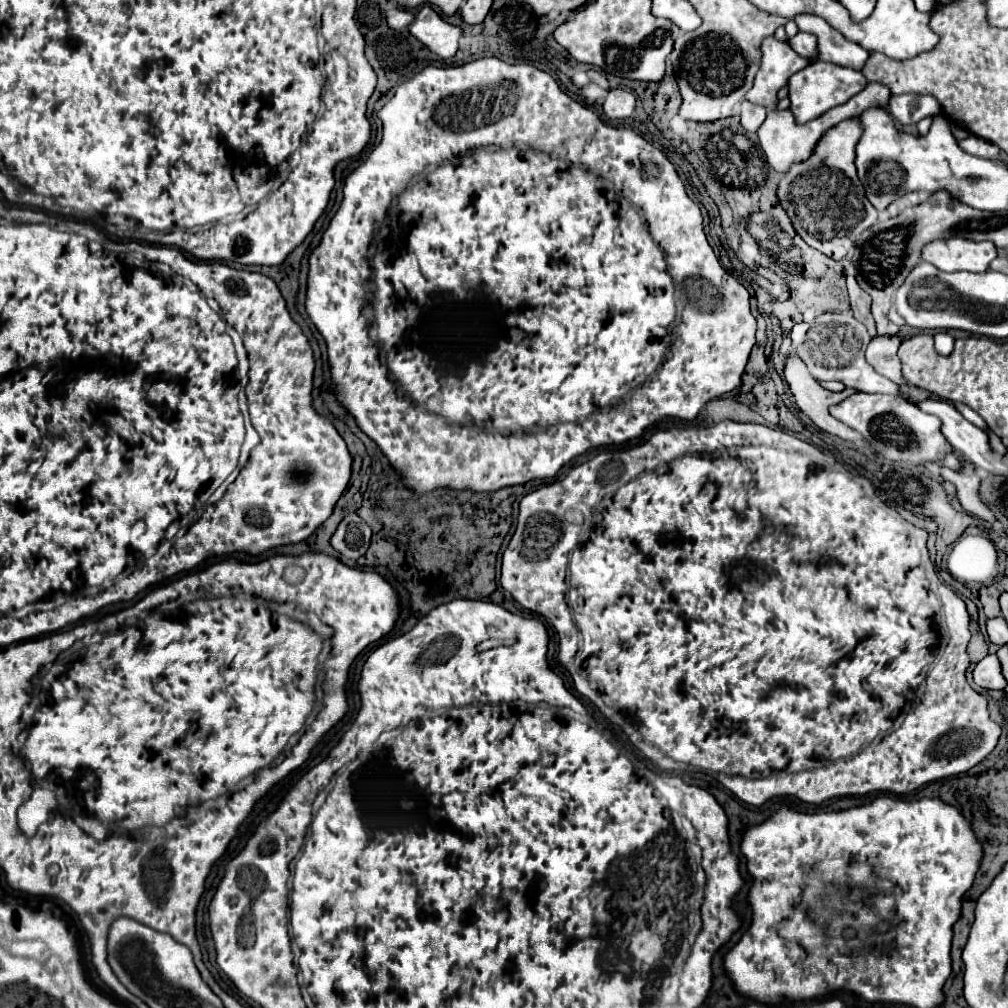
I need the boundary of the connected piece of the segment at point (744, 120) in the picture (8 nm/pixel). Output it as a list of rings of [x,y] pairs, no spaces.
[[[747,100],[741,104],[741,126],[743,126],[749,134],[753,134],[753,132],[759,130],[759,126],[761,126],[763,120],[765,120],[765,116],[767,116],[767,108],[749,104]]]

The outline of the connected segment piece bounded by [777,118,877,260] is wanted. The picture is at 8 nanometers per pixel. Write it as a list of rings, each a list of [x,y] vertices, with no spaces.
[[[857,118],[837,124],[823,136],[821,144],[817,144],[817,152],[813,152],[809,160],[795,164],[783,176],[777,190],[779,202],[797,228],[797,234],[805,238],[811,248],[833,260],[841,260],[857,236],[877,220],[877,210],[865,198],[863,184],[855,170],[855,144],[859,138],[861,126]]]

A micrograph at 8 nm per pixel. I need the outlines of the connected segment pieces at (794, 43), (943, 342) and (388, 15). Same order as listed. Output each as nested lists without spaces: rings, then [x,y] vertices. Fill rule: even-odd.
[[[799,32],[797,36],[793,36],[789,40],[791,48],[801,54],[801,56],[815,56],[817,54],[817,38],[813,34],[807,34],[807,32]]]
[[[935,334],[935,350],[941,354],[941,356],[949,356],[953,352],[953,344],[955,340],[949,336],[949,334]]]
[[[389,8],[385,12],[385,20],[389,24],[389,28],[393,30],[403,30],[413,22],[413,14],[409,10],[401,10],[401,8]]]

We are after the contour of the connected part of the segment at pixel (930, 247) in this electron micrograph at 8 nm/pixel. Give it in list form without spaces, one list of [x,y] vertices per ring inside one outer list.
[[[953,238],[935,240],[923,248],[923,260],[943,272],[985,272],[993,258],[997,258],[993,242]]]

